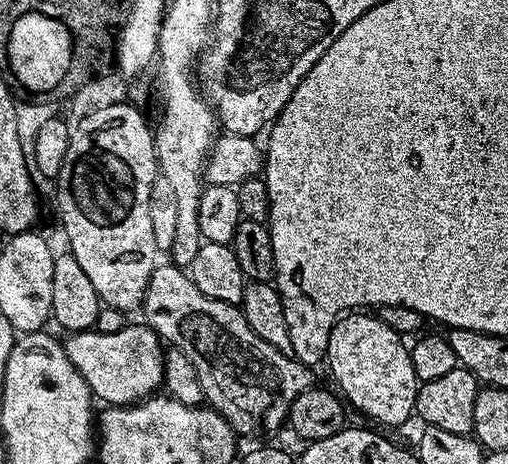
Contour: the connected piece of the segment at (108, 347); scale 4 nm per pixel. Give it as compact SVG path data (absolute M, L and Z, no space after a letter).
M127 323L126 327L116 330L116 334L97 330L71 332L65 337L64 347L72 366L76 366L84 382L88 382L91 397L95 401L103 400L103 405L136 404L147 396L155 395L163 387L164 348L154 329L145 323Z

